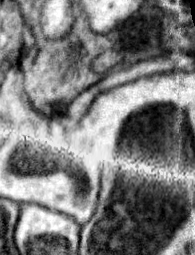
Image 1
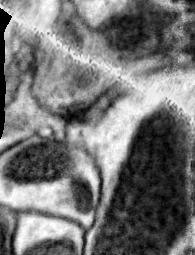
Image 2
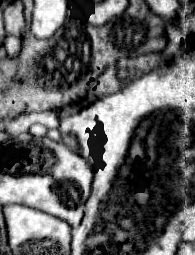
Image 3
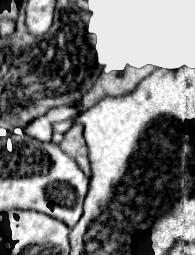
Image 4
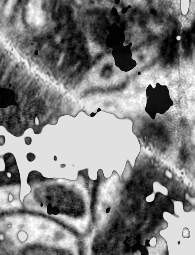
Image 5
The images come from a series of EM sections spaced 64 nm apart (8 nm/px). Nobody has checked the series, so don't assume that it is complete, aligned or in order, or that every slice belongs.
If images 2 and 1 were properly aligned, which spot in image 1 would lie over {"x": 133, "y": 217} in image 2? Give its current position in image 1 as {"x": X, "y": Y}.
{"x": 133, "y": 209}

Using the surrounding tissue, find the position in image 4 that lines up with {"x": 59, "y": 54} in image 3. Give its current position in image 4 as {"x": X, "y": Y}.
{"x": 57, "y": 52}

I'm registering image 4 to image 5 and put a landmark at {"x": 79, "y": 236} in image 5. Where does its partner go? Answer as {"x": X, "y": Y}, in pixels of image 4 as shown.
{"x": 70, "y": 229}

